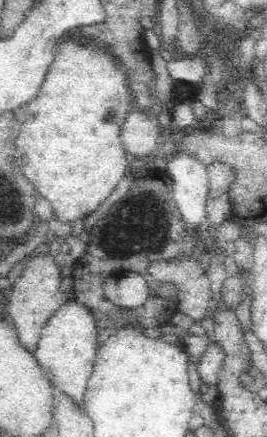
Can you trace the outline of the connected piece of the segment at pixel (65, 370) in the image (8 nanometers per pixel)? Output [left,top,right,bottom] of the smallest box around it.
[33,293,98,403]

